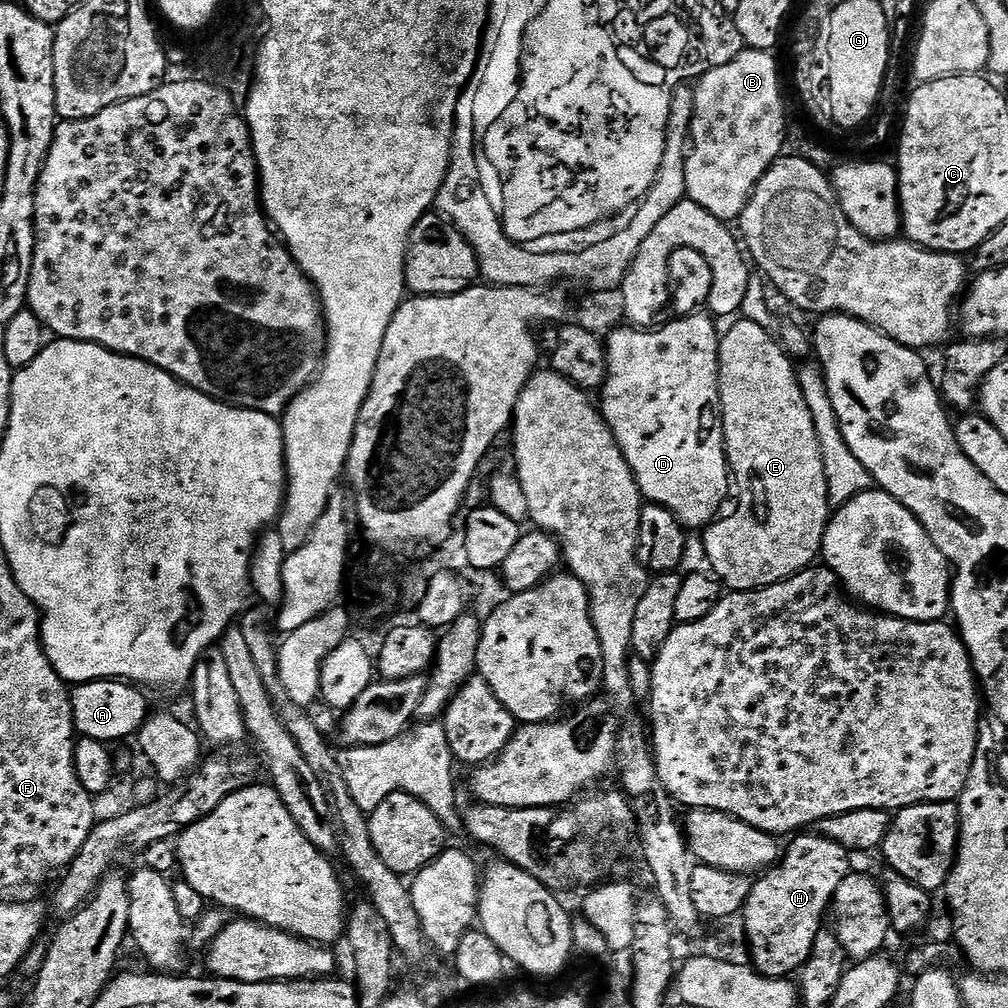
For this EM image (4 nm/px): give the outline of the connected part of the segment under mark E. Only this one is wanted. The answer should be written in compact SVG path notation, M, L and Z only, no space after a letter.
M743 318L736 322L720 338L720 417L724 420L728 466L744 497L733 516L713 520L703 529L702 536L715 579L733 592L752 592L779 580L789 580L795 572L803 572L817 563L830 509L824 455L793 361L769 329Z

